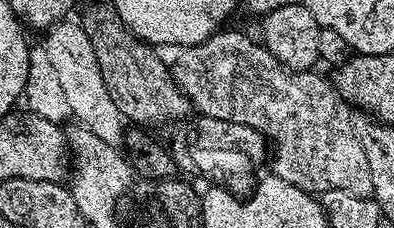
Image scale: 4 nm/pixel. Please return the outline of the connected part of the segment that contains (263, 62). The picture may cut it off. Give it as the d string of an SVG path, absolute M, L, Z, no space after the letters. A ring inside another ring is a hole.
M221 31L212 37L211 40L195 44L189 48L180 48L177 51L176 64L171 65L172 77L175 78L176 84L188 96L188 101L192 103L193 109L200 116L209 116L210 118L221 119L225 122L241 123L243 126L256 128L264 137L274 145L276 143L276 153L271 153L272 160L271 171L278 178L282 178L286 182L290 182L294 186L298 186L302 190L319 194L326 190L350 190L350 194L358 194L359 196L372 196L372 179L370 178L370 162L366 162L366 150L362 150L362 142L360 141L360 133L358 131L357 121L352 121L354 109L352 105L347 104L345 100L338 94L338 90L332 84L331 79L327 75L319 76L319 71L309 70L307 72L296 72L293 68L288 68L282 62L278 62L278 58L274 58L274 54L270 54L270 50L264 47L259 39L251 40L248 36L243 36L240 32Z

